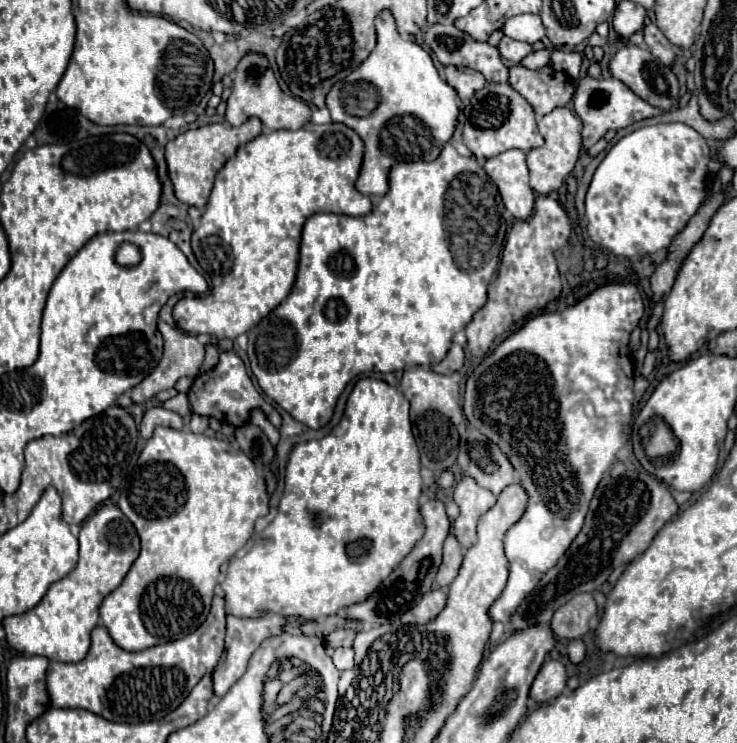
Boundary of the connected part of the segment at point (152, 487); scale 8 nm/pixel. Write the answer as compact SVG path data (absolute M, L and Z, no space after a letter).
M157 427L137 459L137 473L131 487L121 493L119 509L135 525L141 537L141 553L123 583L103 599L99 613L109 635L121 649L143 651L199 629L209 615L221 565L251 539L255 521L269 513L269 495L255 463L229 441Z

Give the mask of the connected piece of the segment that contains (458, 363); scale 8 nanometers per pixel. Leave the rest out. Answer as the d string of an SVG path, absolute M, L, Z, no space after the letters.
M453 345L449 349L447 357L441 363L437 363L433 367L433 371L435 373L441 373L441 375L451 375L451 373L459 371L463 367L463 363L465 363L465 351L463 351L463 347L461 345Z

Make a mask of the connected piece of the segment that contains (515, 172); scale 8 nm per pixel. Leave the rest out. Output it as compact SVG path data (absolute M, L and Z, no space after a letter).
M521 149L505 151L497 157L487 159L483 169L497 185L507 211L515 219L527 219L533 211L535 191L529 187L525 153Z

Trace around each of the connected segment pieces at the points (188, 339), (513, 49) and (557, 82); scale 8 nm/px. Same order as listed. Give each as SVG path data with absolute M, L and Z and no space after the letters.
M159 321L159 331L161 331L163 341L165 341L165 351L163 351L163 357L161 357L159 365L155 367L155 371L153 371L147 379L143 379L143 383L139 383L139 385L131 391L131 399L133 399L135 403L145 403L145 401L153 399L159 391L171 389L171 387L177 383L177 379L181 379L181 377L197 377L199 365L201 365L201 361L203 361L203 357L205 357L205 345L199 343L195 335L183 333L181 329L171 327L171 325L167 325L165 321Z
M503 37L499 43L499 53L503 59L507 59L509 63L519 63L523 57L527 57L533 51L531 45L515 41L511 37Z
M551 65L537 71L525 67L511 67L509 83L531 103L537 119L557 107L567 107L575 91L571 77L563 71L555 71Z

